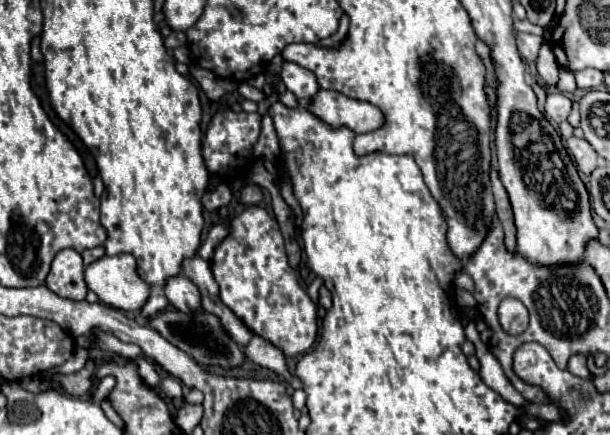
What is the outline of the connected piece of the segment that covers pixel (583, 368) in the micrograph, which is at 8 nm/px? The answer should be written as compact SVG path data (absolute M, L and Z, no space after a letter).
M576 354L571 356L568 361L567 369L574 375L581 378L588 378L590 372L587 367L587 356Z

